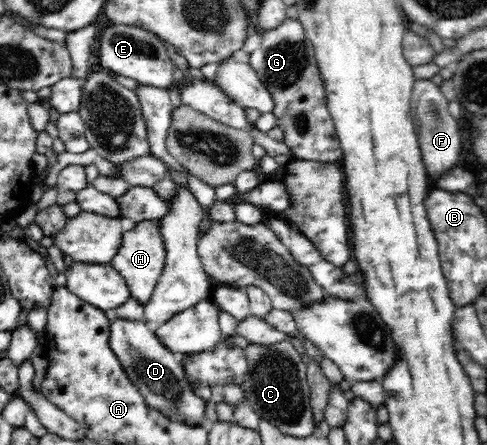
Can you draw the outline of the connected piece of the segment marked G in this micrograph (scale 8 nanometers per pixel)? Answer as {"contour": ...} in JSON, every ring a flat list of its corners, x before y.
{"contour":[[286,17,285,21,277,29,264,31,262,47,251,54,249,65,256,71,263,85,272,93,274,102,276,102,273,114,276,116,277,126,284,130,285,144,290,149,293,158,341,163,342,149,327,108,327,92,319,73,315,50,306,36,304,25,299,19,288,19]]}

